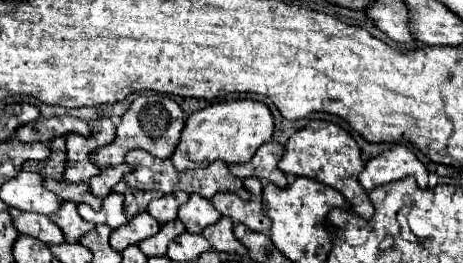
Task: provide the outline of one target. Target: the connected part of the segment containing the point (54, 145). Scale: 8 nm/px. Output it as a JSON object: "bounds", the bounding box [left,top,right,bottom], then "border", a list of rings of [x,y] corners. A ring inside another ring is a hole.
{"bounds":[42,137,66,181],"border":[[[56,137],[50,141],[50,157],[44,163],[42,175],[60,181],[64,167],[66,167],[66,143],[62,137]]]}

